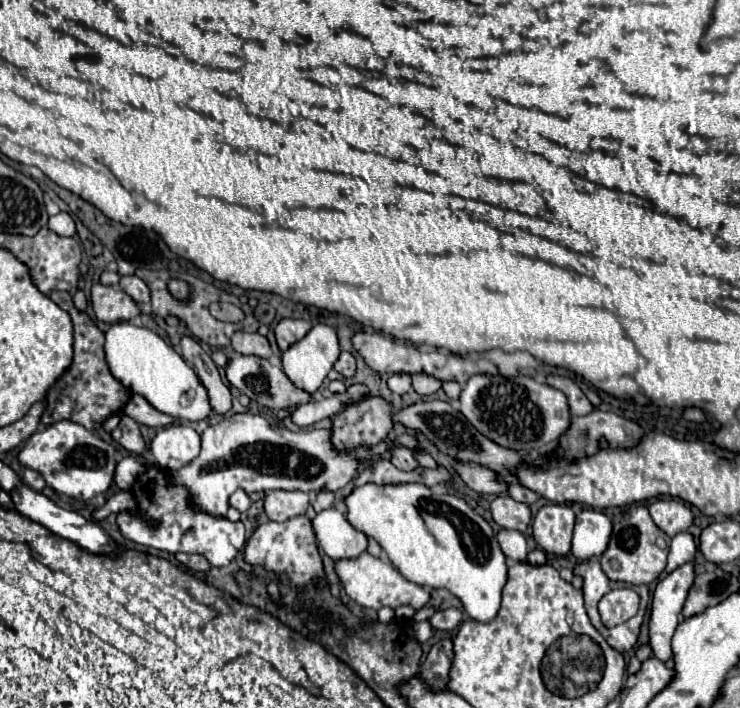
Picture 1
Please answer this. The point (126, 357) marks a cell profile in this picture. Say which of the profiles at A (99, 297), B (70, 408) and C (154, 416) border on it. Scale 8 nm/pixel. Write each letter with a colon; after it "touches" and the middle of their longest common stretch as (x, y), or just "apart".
A: touches (122, 321)
B: touches (110, 369)
C: touches (153, 405)

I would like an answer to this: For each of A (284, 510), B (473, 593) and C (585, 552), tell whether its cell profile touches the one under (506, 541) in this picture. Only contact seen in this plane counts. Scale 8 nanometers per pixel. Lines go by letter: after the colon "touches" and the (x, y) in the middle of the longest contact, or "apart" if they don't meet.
A: apart
B: touches (499, 546)
C: apart

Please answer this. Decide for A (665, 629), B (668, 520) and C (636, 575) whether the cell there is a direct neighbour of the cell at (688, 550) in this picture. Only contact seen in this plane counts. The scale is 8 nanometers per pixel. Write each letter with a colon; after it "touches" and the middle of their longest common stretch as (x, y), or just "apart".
A: touches (679, 566)
B: touches (679, 532)
C: touches (667, 554)

